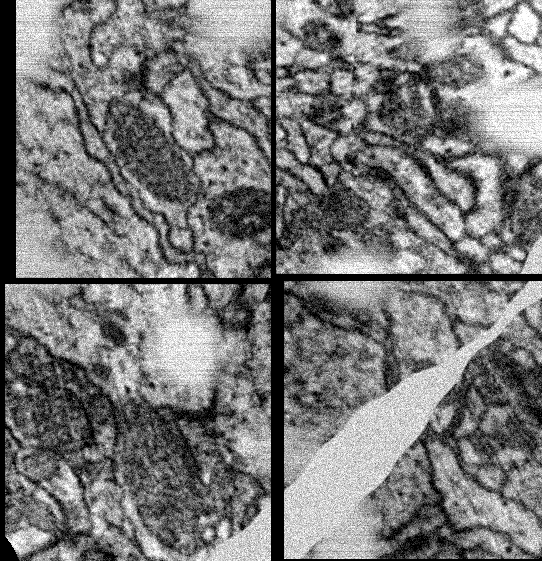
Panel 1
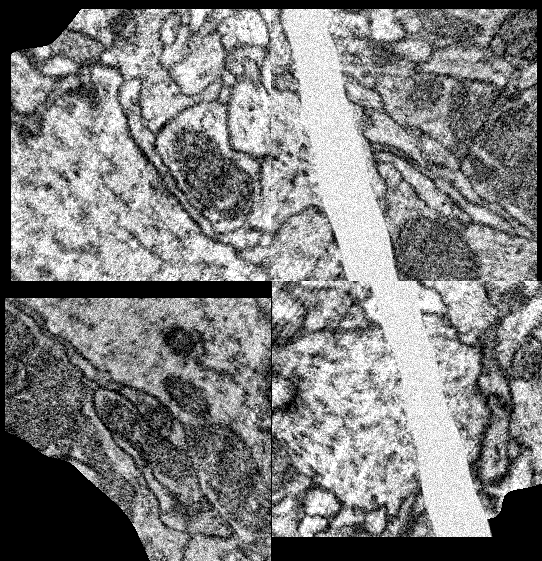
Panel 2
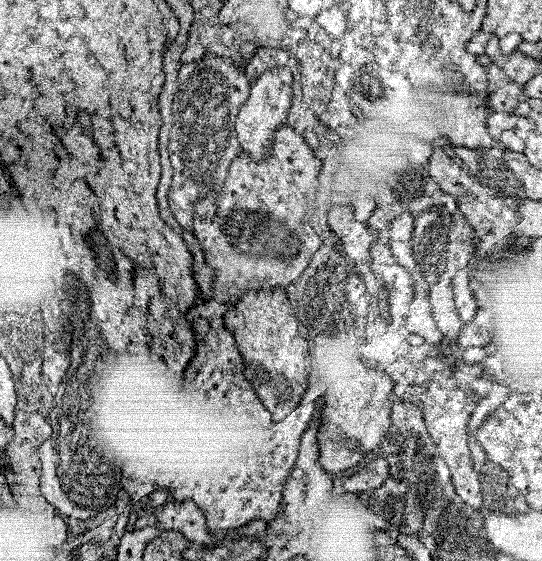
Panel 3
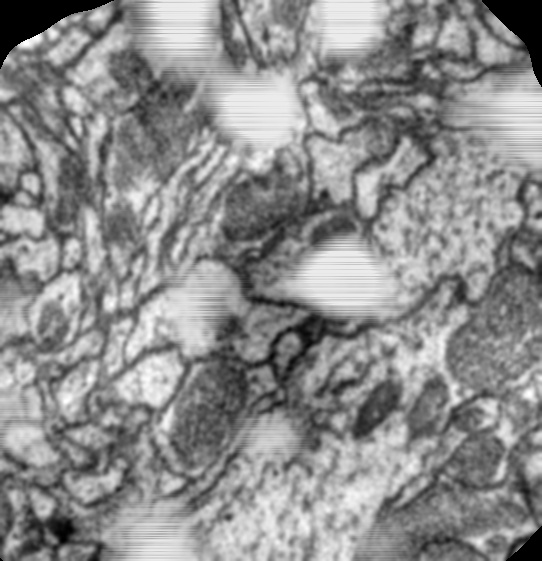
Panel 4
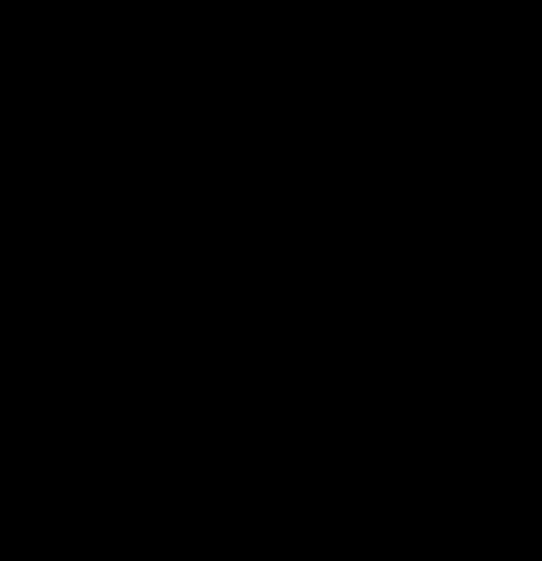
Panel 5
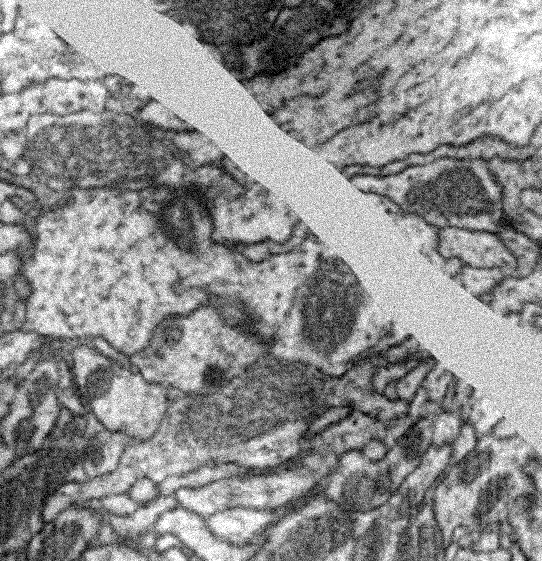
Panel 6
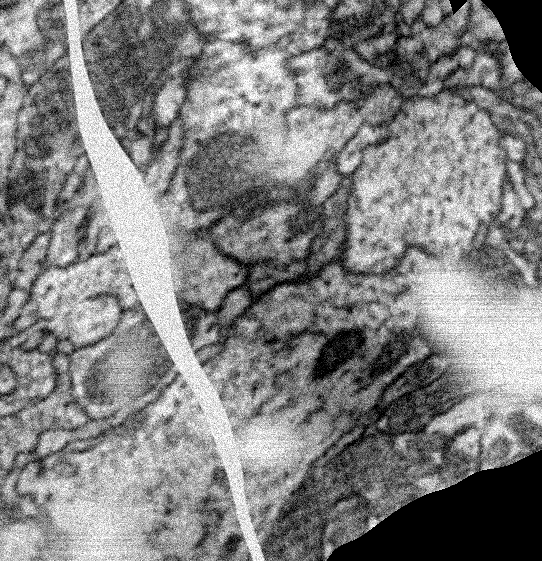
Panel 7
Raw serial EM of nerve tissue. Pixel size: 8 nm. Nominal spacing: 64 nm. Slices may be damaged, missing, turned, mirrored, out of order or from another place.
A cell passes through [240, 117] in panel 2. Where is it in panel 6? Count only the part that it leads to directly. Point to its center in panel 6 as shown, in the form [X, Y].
[475, 250]

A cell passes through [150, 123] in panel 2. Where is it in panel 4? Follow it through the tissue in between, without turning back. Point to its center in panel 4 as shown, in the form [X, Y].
[103, 521]

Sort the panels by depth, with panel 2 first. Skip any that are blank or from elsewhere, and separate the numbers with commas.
2, 7, 4, 3, 1, 6

